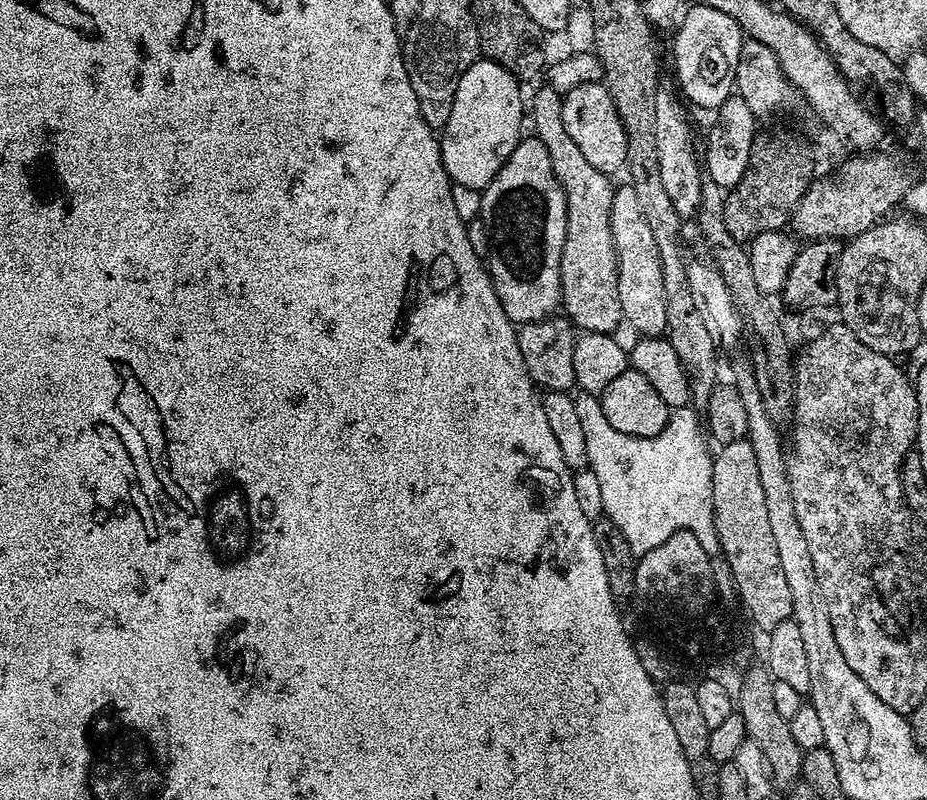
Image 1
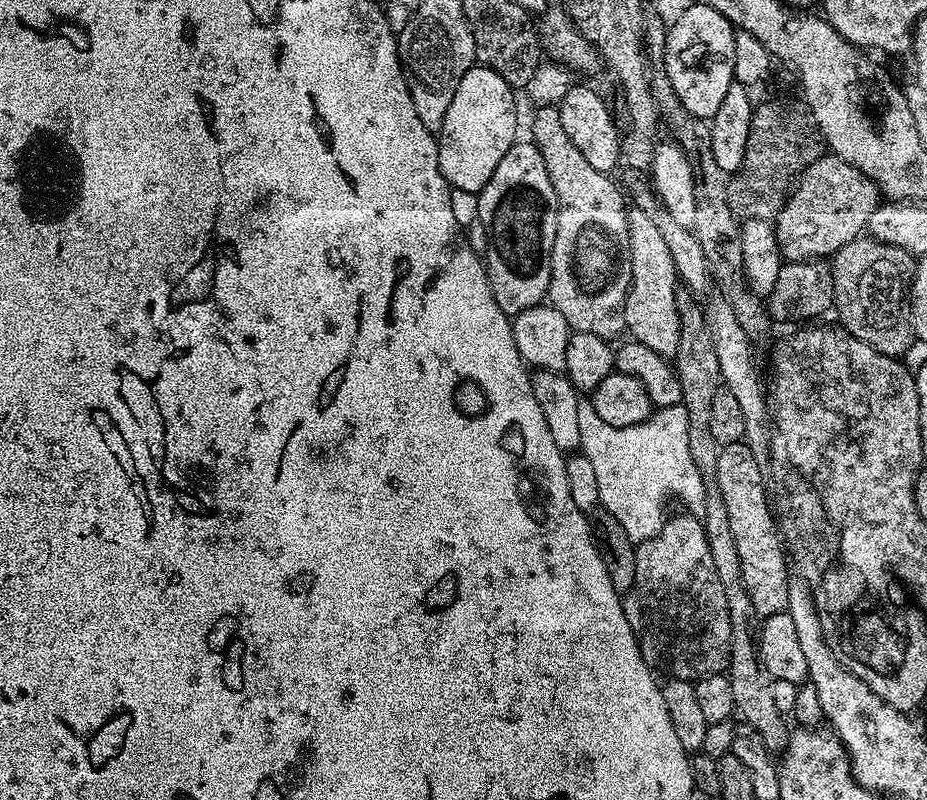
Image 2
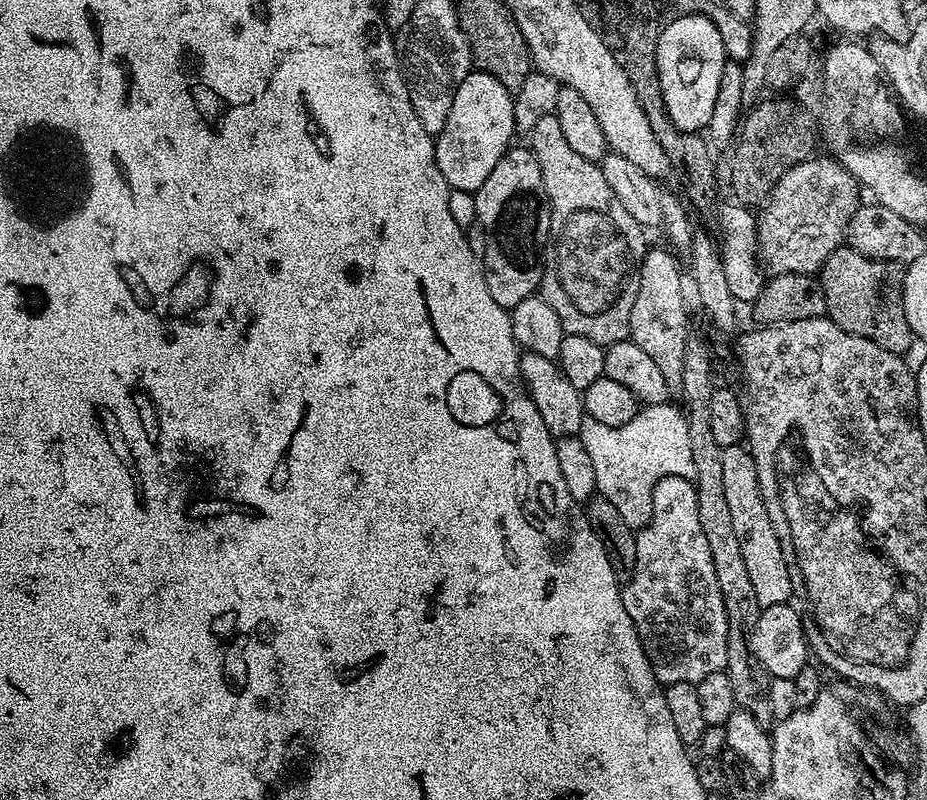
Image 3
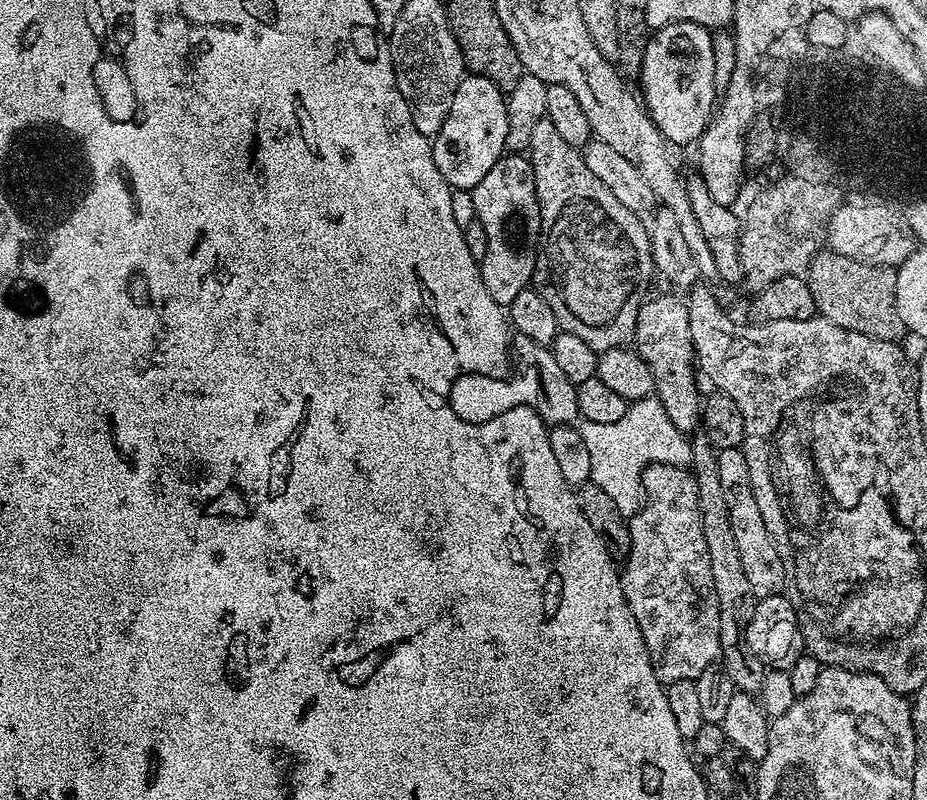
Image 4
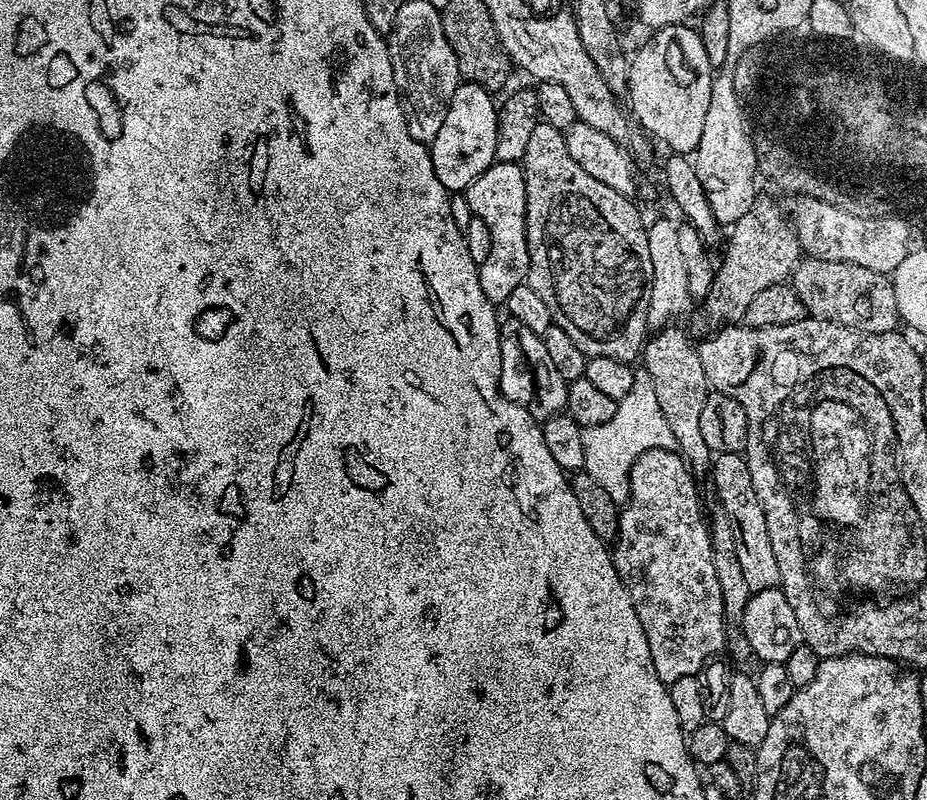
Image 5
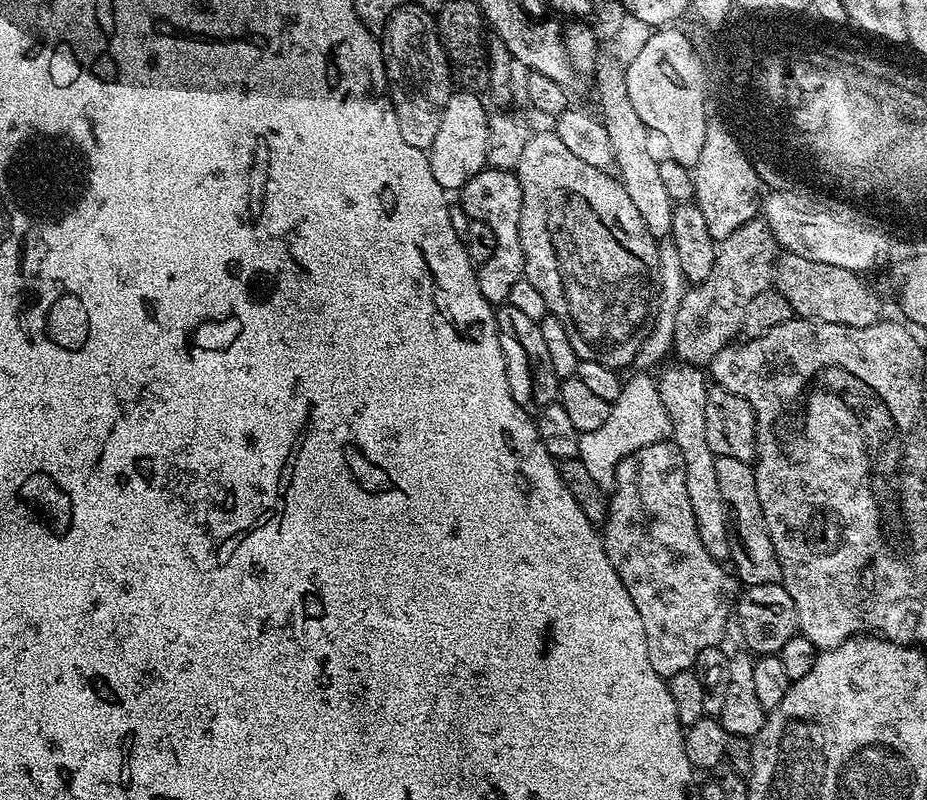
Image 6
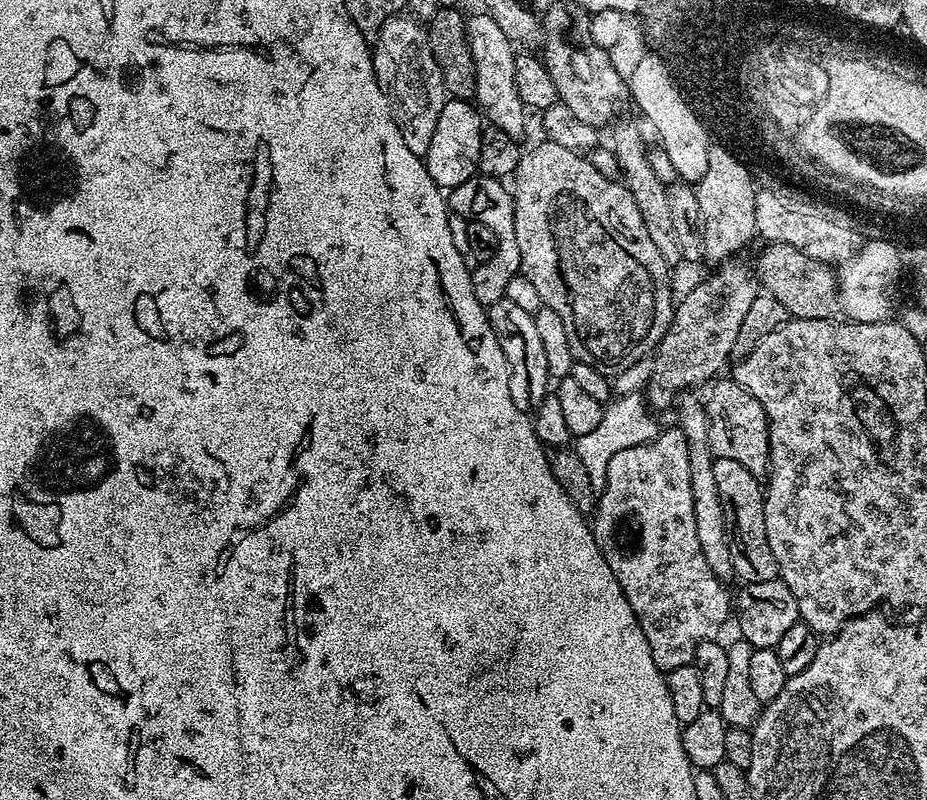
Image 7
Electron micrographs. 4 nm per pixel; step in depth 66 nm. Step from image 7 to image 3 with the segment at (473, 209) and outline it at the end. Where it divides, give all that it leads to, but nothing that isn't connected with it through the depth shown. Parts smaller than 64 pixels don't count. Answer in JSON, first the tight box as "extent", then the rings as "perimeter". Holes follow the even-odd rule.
{"extent":[474,147,550,310],"perimeter":[[[509,147],[507,154],[498,162],[498,166],[494,166],[494,170],[490,170],[490,178],[486,178],[486,182],[482,182],[482,186],[474,193],[476,198],[476,218],[478,223],[486,230],[486,238],[488,239],[486,242],[486,254],[482,258],[486,286],[490,286],[490,295],[494,298],[494,302],[498,302],[498,306],[509,310],[514,306],[518,306],[518,302],[522,302],[522,298],[530,298],[537,295],[542,282],[542,274],[544,273],[544,247],[548,244],[548,231],[550,230],[550,201],[546,194],[546,186],[542,182],[542,170],[534,158],[531,147],[516,147]]]}

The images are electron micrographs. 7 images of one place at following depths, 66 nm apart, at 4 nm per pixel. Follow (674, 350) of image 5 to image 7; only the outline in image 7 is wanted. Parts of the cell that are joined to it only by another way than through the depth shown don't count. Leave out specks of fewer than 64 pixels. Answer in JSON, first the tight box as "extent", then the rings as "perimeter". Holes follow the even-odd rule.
{"extent":[674,390,735,581],"perimeter":[[[692,390],[685,391],[674,405],[675,423],[684,431],[690,450],[690,498],[694,498],[694,520],[697,527],[698,544],[716,577],[729,581],[735,575],[733,558],[730,555],[729,536],[725,528],[725,512],[722,510],[718,485],[714,482],[714,462],[712,447],[708,441],[708,410],[703,399],[696,397]]]}

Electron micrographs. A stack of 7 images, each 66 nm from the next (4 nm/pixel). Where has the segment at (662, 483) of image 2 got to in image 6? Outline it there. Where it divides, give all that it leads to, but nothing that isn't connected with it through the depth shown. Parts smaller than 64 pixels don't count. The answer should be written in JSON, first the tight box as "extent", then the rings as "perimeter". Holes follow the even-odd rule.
{"extent":[578,372,672,493],"perimeter":[[[637,372],[629,377],[621,383],[618,398],[611,405],[610,418],[606,418],[599,430],[581,432],[578,442],[578,458],[582,466],[586,466],[594,482],[598,482],[600,489],[607,493],[615,489],[618,462],[622,462],[622,458],[634,454],[634,450],[642,450],[642,446],[667,440],[672,434],[666,406],[662,406],[657,377],[646,372]]]}

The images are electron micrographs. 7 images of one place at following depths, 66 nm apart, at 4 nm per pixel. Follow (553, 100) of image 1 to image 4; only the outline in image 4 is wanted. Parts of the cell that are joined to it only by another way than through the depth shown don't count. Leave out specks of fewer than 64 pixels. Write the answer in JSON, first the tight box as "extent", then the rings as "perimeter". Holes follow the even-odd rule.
{"extent":[530,118,654,354],"perimeter":[[[545,118],[538,122],[538,126],[534,126],[530,138],[530,159],[534,170],[534,186],[540,199],[540,227],[542,229],[542,235],[538,241],[536,269],[532,275],[532,284],[536,292],[542,294],[542,298],[546,298],[550,310],[554,310],[554,318],[558,318],[563,331],[582,338],[582,342],[586,342],[586,346],[590,346],[598,354],[611,348],[623,348],[636,335],[636,323],[640,317],[640,308],[648,299],[650,295],[648,287],[651,286],[652,280],[654,281],[652,238],[649,229],[646,227],[645,221],[644,224],[640,221],[643,219],[637,213],[626,210],[626,206],[622,206],[622,202],[618,202],[618,198],[614,198],[614,194],[610,194],[610,189],[599,178],[594,178],[594,174],[590,174],[590,170],[586,170],[586,162],[581,149],[570,146],[570,142],[565,142],[558,134],[558,130],[554,130],[554,122]]]}

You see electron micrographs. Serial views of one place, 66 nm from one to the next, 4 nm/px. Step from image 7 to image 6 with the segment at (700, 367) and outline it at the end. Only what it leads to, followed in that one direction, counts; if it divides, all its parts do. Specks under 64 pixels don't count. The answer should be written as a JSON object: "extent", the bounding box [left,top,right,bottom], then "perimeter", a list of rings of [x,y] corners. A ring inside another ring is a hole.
{"extent":[672,218,778,366],"perimeter":[[[763,218],[746,222],[746,226],[740,226],[738,230],[734,230],[734,234],[725,236],[719,241],[714,266],[710,269],[706,282],[691,285],[682,298],[682,306],[678,306],[678,318],[674,318],[672,342],[675,359],[688,366],[704,366],[722,349],[733,343],[741,335],[742,318],[746,318],[746,310],[750,307],[750,301],[756,295],[773,287],[777,259],[778,245],[775,236]]]}

